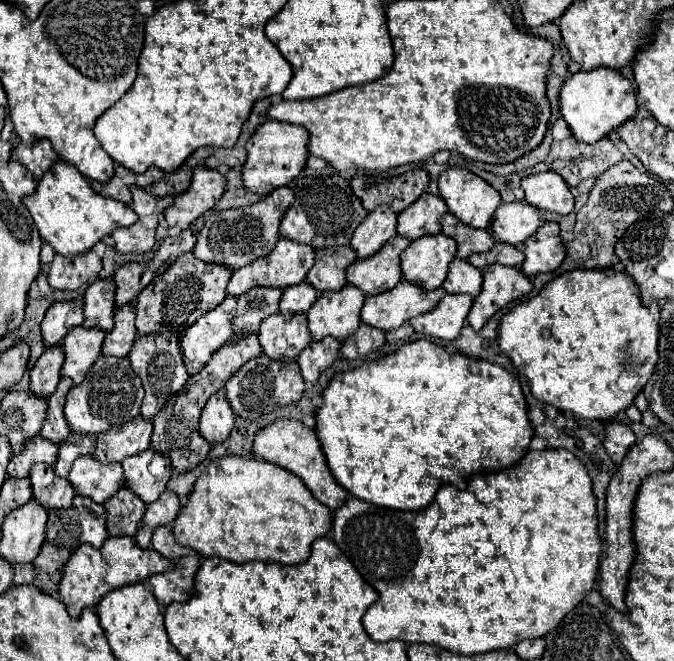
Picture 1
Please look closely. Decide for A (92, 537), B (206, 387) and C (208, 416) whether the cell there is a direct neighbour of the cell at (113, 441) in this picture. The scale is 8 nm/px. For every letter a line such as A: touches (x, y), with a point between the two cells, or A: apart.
A: apart
B: touches (151, 433)
C: apart

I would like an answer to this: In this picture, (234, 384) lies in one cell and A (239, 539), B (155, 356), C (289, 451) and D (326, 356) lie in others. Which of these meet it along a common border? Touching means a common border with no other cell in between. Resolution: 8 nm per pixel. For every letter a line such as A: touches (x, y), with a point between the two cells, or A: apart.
A: touches (230, 455)
B: apart
C: touches (257, 433)
D: touches (300, 371)

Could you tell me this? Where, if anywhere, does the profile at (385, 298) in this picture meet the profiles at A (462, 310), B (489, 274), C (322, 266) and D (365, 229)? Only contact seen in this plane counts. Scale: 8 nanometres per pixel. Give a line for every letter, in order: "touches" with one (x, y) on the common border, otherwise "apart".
A: touches (428, 310)
B: apart
C: apart
D: apart

